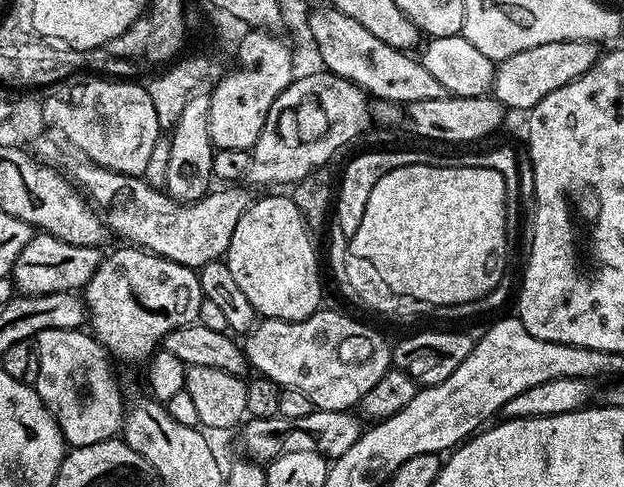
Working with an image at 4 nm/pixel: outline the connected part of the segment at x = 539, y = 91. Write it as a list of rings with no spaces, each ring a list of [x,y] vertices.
[[[568,39],[560,43],[540,43],[540,47],[528,47],[528,51],[516,51],[508,59],[497,62],[494,71],[492,96],[507,110],[523,109],[529,111],[552,91],[560,91],[564,83],[572,83],[584,71],[591,69],[598,61],[600,49],[595,42]]]

